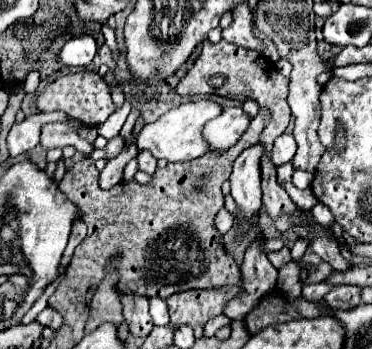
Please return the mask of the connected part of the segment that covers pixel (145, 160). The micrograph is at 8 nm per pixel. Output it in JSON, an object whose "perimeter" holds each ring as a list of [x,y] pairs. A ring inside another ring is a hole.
{"perimeter":[[[140,152],[140,154],[136,156],[136,160],[138,160],[142,172],[146,172],[146,174],[154,174],[154,170],[156,170],[156,158],[150,156],[150,152]]]}

